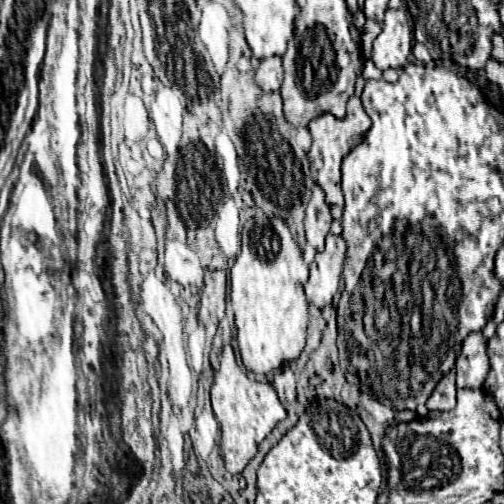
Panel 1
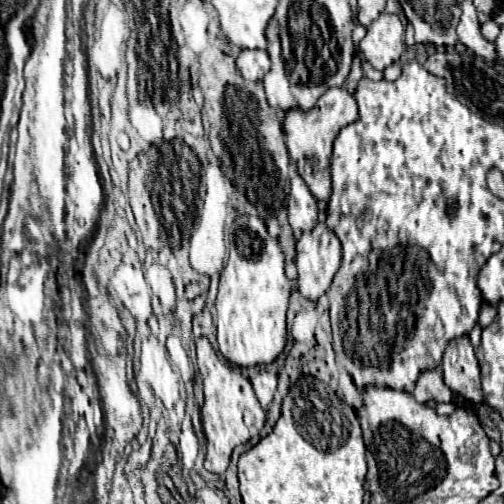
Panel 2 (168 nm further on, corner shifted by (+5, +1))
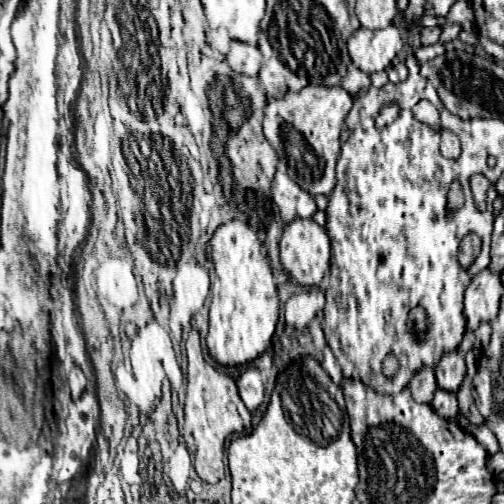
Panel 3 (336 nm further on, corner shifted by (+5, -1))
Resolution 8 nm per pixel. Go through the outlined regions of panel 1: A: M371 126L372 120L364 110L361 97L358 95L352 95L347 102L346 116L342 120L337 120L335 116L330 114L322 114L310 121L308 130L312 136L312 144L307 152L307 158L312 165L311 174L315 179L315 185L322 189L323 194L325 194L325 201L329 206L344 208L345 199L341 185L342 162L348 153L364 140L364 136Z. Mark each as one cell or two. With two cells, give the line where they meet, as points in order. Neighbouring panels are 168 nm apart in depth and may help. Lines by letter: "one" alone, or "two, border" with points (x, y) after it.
A: one

